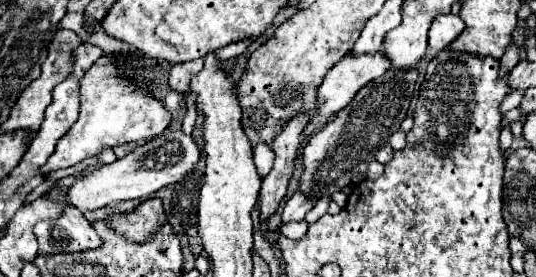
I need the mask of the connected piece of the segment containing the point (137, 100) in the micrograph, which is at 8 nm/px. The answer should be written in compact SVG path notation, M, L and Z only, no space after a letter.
M103 55L80 80L80 116L58 140L48 162L40 166L40 174L48 176L54 170L74 166L86 158L98 156L104 148L114 148L116 144L152 140L168 130L170 124L172 114L164 108L164 104L148 88L130 80L115 55Z

